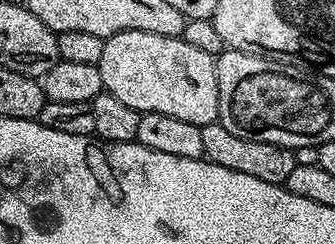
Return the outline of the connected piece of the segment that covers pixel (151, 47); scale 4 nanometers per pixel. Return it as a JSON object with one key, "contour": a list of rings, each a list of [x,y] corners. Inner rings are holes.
{"contour":[[[123,31],[105,38],[99,66],[104,92],[142,113],[171,115],[186,123],[209,125],[219,111],[219,79],[214,57],[191,47],[181,36],[168,37],[147,31]]]}

